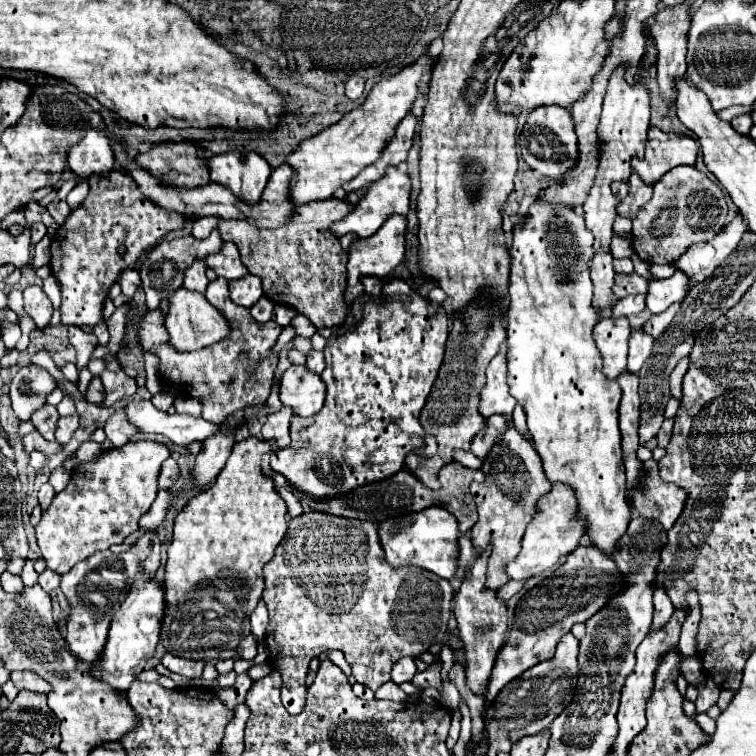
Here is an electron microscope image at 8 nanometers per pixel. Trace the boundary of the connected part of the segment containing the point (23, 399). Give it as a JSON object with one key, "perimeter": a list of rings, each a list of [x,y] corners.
{"perimeter":[[[27,365],[11,381],[11,403],[13,411],[21,421],[29,419],[29,413],[35,413],[45,405],[45,397],[57,387],[55,379],[37,365]]]}

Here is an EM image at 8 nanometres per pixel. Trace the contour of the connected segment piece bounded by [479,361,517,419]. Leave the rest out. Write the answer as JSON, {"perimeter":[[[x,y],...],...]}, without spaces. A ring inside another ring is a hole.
{"perimeter":[[[495,361],[489,363],[487,369],[487,383],[481,389],[481,403],[479,403],[479,413],[489,419],[493,413],[505,413],[511,415],[515,407],[515,399],[509,393],[507,385],[507,375],[497,375]]]}

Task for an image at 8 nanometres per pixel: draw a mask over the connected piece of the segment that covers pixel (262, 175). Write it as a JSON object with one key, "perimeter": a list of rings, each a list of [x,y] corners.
{"perimeter":[[[229,151],[223,155],[213,155],[209,157],[207,167],[211,181],[233,189],[237,197],[251,201],[251,205],[261,199],[271,173],[269,163],[263,157],[257,157],[253,151]]]}

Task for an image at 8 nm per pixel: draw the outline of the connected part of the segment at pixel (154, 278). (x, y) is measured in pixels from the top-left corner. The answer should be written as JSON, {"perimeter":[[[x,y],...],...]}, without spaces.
{"perimeter":[[[213,231],[207,239],[193,239],[193,237],[183,237],[183,239],[171,239],[171,241],[161,241],[157,243],[149,253],[147,259],[141,263],[139,275],[141,275],[141,285],[147,295],[147,307],[157,309],[161,299],[169,297],[173,289],[179,289],[183,285],[183,271],[193,263],[193,259],[205,259],[209,253],[217,253],[221,247],[221,237],[217,231]]]}

